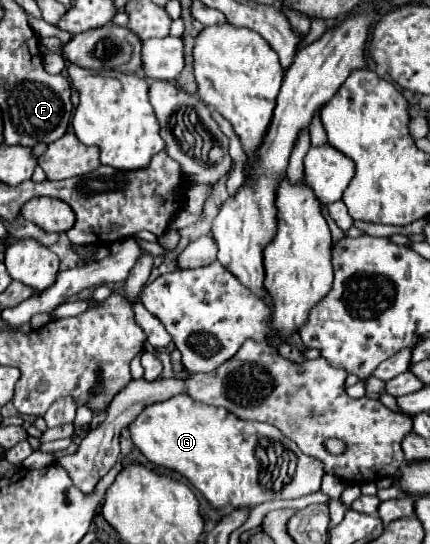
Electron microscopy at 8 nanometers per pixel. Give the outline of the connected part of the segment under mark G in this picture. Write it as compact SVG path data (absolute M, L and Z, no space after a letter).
M188 395L148 405L128 431L150 463L184 475L216 509L226 503L238 509L270 499L296 499L318 491L324 475L322 463L302 455L298 445L282 437L274 425L242 421L224 407L194 401Z

